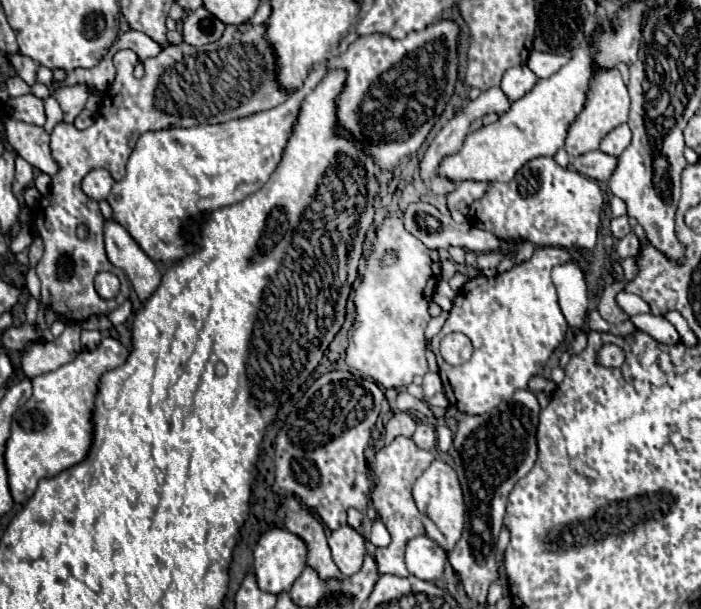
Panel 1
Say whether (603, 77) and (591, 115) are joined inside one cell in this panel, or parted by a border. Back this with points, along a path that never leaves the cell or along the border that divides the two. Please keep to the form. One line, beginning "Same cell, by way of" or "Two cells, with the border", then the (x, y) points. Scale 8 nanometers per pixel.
Same cell, by way of (596, 96)

